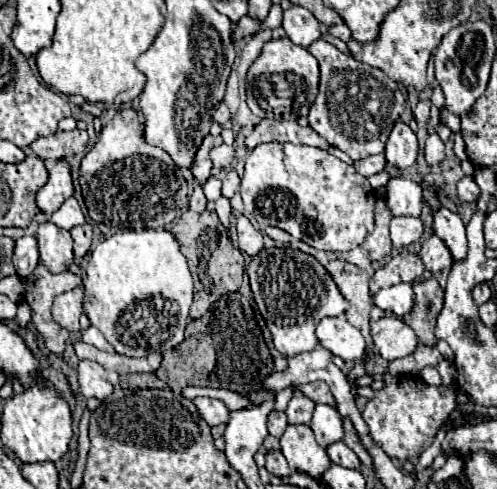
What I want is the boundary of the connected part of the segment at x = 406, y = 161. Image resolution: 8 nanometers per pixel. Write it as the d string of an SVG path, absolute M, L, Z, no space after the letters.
M402 120L394 124L392 134L386 142L384 154L388 158L388 164L394 164L398 168L408 168L416 162L418 140L416 140L416 134L410 130L410 126L404 124Z

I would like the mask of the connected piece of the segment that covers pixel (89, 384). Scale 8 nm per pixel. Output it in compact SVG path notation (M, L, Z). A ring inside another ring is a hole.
M82 360L78 366L78 382L86 398L104 400L114 392L114 386L106 378L106 370L98 362Z

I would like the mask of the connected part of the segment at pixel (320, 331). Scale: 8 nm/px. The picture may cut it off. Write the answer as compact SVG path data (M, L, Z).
M344 316L322 318L316 328L316 336L322 348L340 356L344 362L364 358L364 338Z

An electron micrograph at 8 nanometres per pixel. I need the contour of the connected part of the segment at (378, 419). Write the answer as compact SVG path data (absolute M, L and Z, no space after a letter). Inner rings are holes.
M384 374L384 388L374 392L368 400L362 418L370 426L374 442L400 462L418 458L436 438L444 420L456 408L456 390L452 386L430 386L420 376L392 376Z

